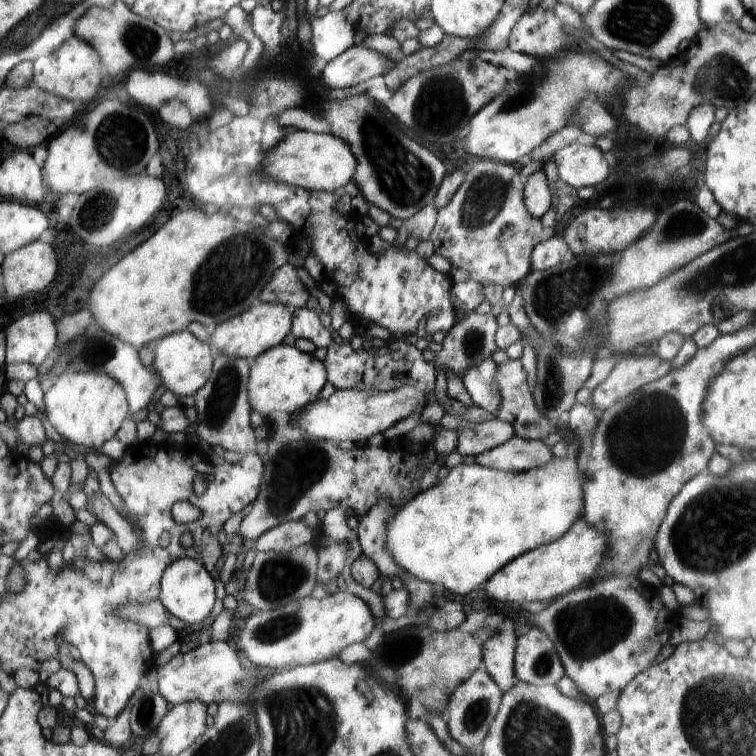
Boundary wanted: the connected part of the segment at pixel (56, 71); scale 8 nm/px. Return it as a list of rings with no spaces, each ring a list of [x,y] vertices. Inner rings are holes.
[[[74,36],[64,44],[60,51],[51,56],[44,56],[35,63],[35,83],[43,90],[62,96],[67,100],[78,102],[84,106],[84,102],[92,100],[96,96],[96,90],[100,86],[100,58],[96,50],[92,50],[80,36]]]

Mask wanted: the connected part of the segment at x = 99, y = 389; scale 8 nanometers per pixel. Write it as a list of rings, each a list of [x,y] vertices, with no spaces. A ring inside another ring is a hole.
[[[65,372],[46,394],[48,418],[65,440],[76,449],[100,449],[110,440],[128,414],[123,385],[104,372]]]

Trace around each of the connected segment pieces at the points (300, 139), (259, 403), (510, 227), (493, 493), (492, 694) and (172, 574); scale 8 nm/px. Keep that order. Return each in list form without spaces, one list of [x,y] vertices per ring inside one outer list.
[[[289,130],[276,148],[264,158],[266,180],[276,180],[307,190],[336,192],[344,184],[352,181],[355,174],[356,158],[351,149],[334,134],[318,134],[304,130]]]
[[[283,343],[251,361],[248,400],[252,411],[263,418],[270,418],[270,412],[288,412],[292,416],[294,410],[314,402],[326,382],[326,368],[318,358],[314,358],[314,354]]]
[[[490,158],[478,160],[466,173],[464,182],[452,199],[438,209],[437,220],[430,234],[434,245],[434,253],[452,262],[456,268],[464,268],[470,279],[486,284],[498,284],[506,288],[510,284],[518,285],[530,274],[530,250],[538,247],[539,222],[528,210],[524,203],[523,186],[518,170],[507,163]]]
[[[556,457],[552,462],[548,462],[548,465],[534,468],[534,470],[528,472],[505,472],[485,468],[477,463],[472,465],[458,464],[458,466],[451,467],[448,476],[436,484],[434,488],[430,488],[428,492],[422,492],[418,496],[414,496],[412,500],[404,502],[404,504],[397,508],[396,512],[392,514],[392,518],[390,518],[388,526],[386,526],[385,547],[388,550],[388,554],[392,556],[394,564],[398,568],[402,568],[404,572],[408,572],[410,576],[437,586],[439,589],[446,589],[454,594],[466,596],[466,594],[470,594],[470,590],[474,586],[478,586],[478,584],[491,579],[496,572],[501,571],[509,563],[512,563],[512,560],[519,559],[521,555],[534,551],[537,547],[544,547],[546,544],[551,544],[554,540],[559,540],[562,536],[567,535],[572,529],[572,524],[575,524],[576,520],[580,518],[582,506],[584,506],[584,490],[582,490],[582,480],[580,480],[580,474],[578,474],[578,464],[576,464],[574,458]]]
[[[481,667],[475,672],[471,679],[461,683],[456,688],[452,700],[448,700],[444,711],[444,719],[448,724],[450,736],[462,747],[470,750],[474,746],[480,746],[486,739],[490,724],[500,707],[500,700],[503,693],[496,685],[496,682]]]
[[[189,557],[177,559],[164,570],[159,592],[159,600],[168,614],[184,622],[186,627],[194,626],[196,622],[204,620],[212,612],[212,606],[216,602],[214,580],[210,578],[210,574],[206,572],[206,568],[200,562]]]

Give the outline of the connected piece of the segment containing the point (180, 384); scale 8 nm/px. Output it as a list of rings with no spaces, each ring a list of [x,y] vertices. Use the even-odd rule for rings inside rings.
[[[178,331],[164,336],[158,341],[154,350],[154,373],[159,384],[166,386],[167,390],[176,397],[193,396],[208,382],[212,371],[212,352],[210,343],[196,340],[189,331]]]

